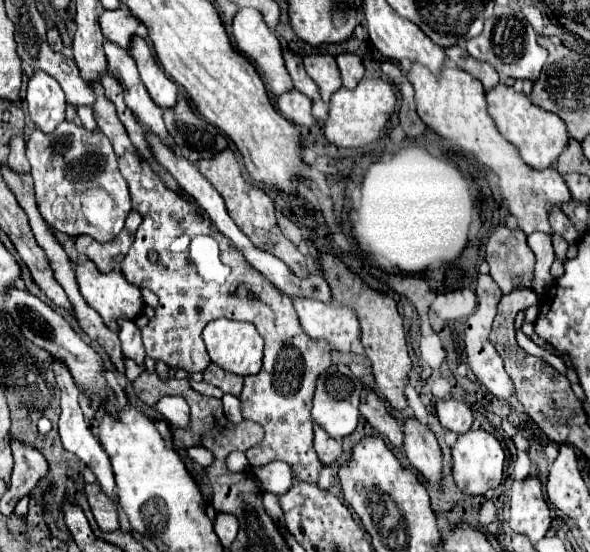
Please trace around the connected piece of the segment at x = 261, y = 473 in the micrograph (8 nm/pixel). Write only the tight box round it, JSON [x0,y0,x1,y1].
[253,462,293,496]

